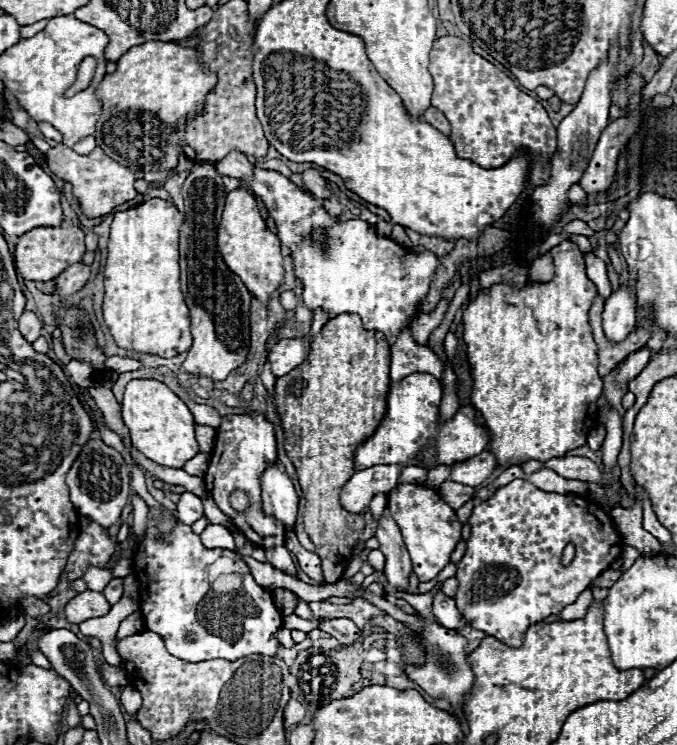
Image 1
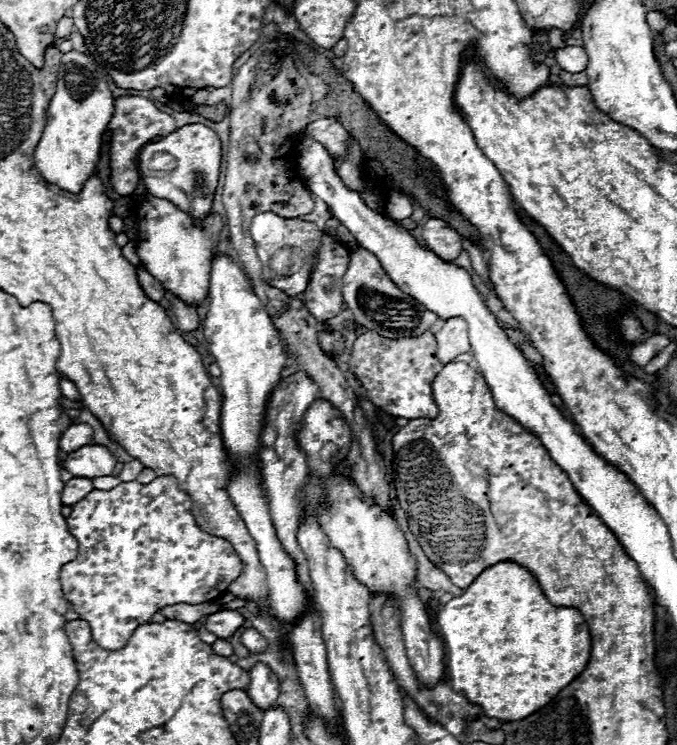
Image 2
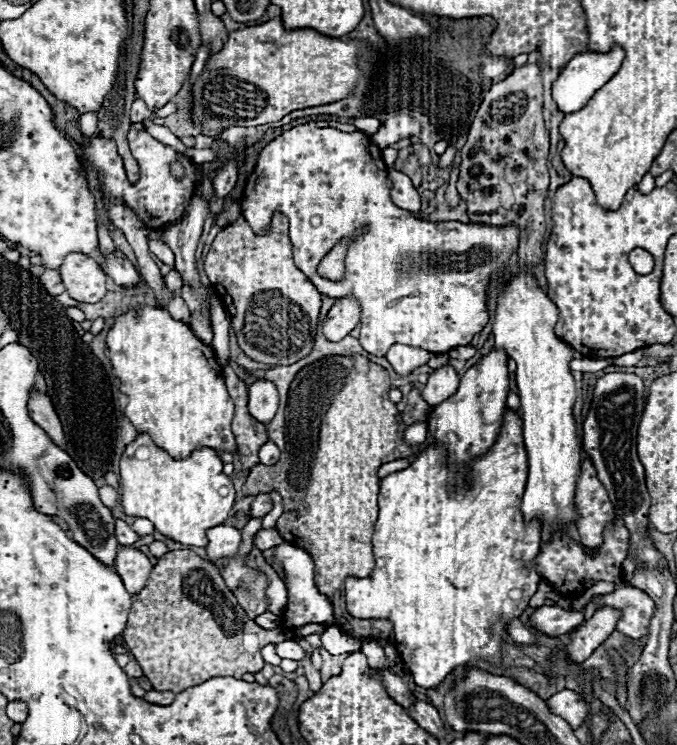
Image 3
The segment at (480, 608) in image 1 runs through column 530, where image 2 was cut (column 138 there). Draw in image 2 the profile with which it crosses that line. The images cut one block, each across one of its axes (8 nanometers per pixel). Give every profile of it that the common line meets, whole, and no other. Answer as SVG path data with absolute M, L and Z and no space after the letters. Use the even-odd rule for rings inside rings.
M158 476L156 480L152 480L150 484L142 486L138 482L122 482L118 484L114 490L92 490L90 494L86 494L80 502L76 502L72 506L72 514L66 518L66 524L68 524L68 530L70 534L78 540L78 556L68 562L62 572L60 572L60 578L62 578L62 588L64 588L64 598L72 604L72 608L80 614L82 620L86 620L92 628L92 638L98 646L106 648L106 650L116 650L116 648L122 648L126 644L126 640L130 638L130 634L134 632L136 626L140 624L146 624L160 608L164 606L172 606L172 604L202 604L202 602L210 602L210 600L218 600L222 598L222 594L226 592L226 588L240 576L244 564L240 560L240 556L236 554L236 550L232 548L232 544L224 538L216 538L216 536L210 536L206 532L202 532L194 518L192 518L192 500L190 496L180 490L176 478L172 476Z

